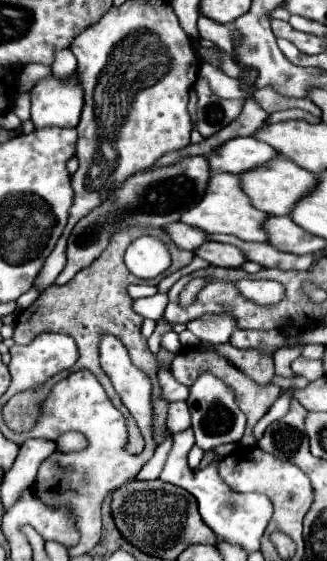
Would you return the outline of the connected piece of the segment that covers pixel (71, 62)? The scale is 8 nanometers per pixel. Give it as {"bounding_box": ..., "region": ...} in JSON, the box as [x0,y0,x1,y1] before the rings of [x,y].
{"bounding_box":[51,48,77,78],"region":[[[63,48],[63,50],[55,52],[55,62],[51,64],[51,70],[53,70],[55,76],[67,78],[75,68],[77,68],[77,60],[75,60],[75,56],[69,48]]]}

